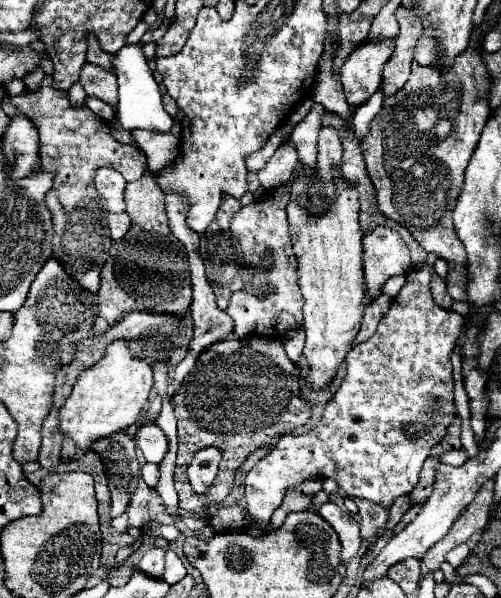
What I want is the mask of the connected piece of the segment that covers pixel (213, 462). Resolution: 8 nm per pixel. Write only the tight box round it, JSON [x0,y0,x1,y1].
[188,449,220,493]

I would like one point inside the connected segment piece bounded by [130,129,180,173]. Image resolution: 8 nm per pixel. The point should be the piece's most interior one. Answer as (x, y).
(159, 147)

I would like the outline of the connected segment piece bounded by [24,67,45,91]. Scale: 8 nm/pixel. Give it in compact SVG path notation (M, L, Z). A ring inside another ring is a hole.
M41 67L38 70L34 71L34 73L30 73L30 75L26 75L24 77L24 83L26 83L26 87L28 87L28 91L34 91L36 87L40 87L40 83L42 83L42 79L44 79L45 73Z

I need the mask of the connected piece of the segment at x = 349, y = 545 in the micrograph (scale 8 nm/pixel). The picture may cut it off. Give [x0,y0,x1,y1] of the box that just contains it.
[318,503,360,565]

